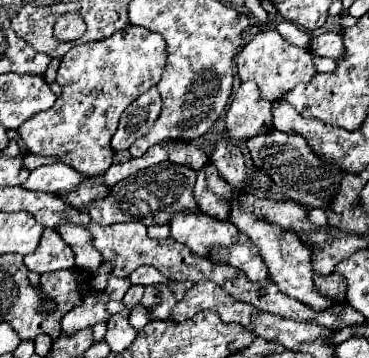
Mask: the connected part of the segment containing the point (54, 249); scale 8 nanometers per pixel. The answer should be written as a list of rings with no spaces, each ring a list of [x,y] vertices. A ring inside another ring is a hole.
[[[45,228],[37,250],[25,256],[25,266],[37,274],[65,270],[75,266],[75,254],[71,246],[61,240],[61,234],[57,230]]]

